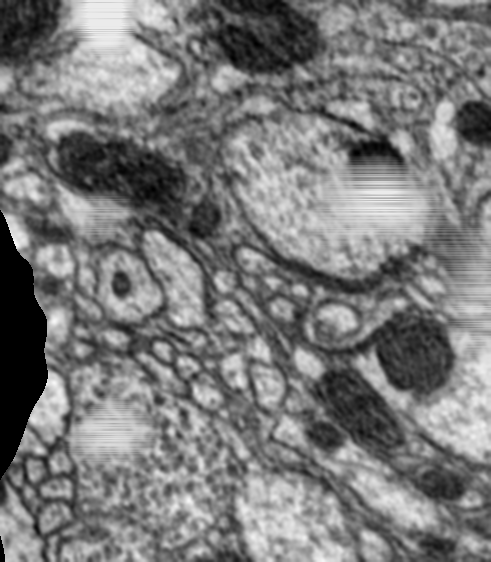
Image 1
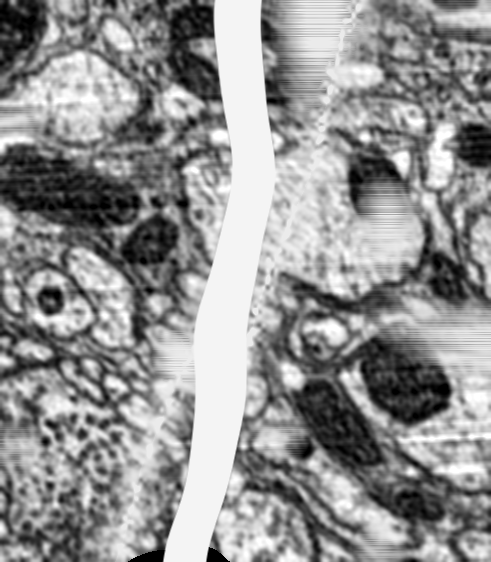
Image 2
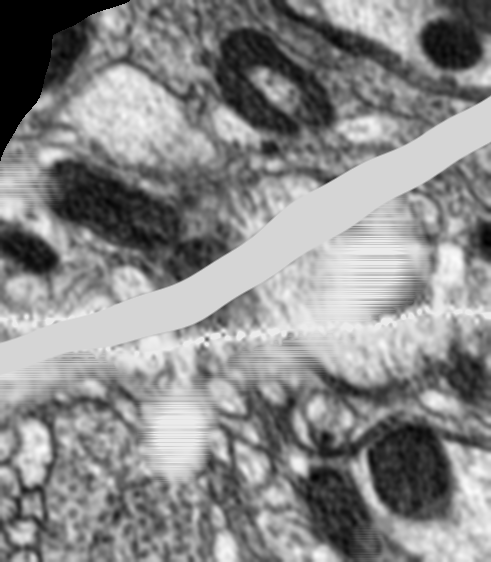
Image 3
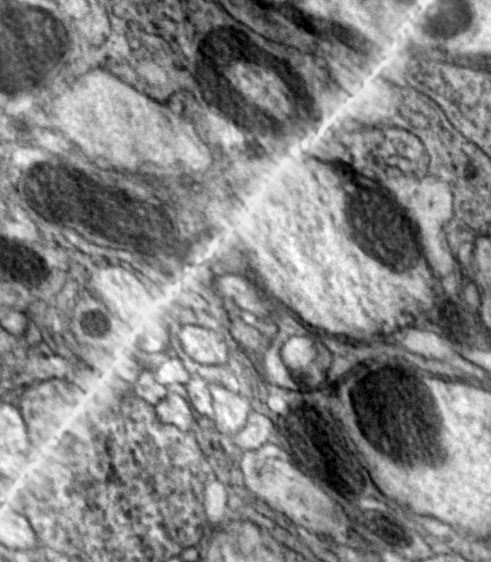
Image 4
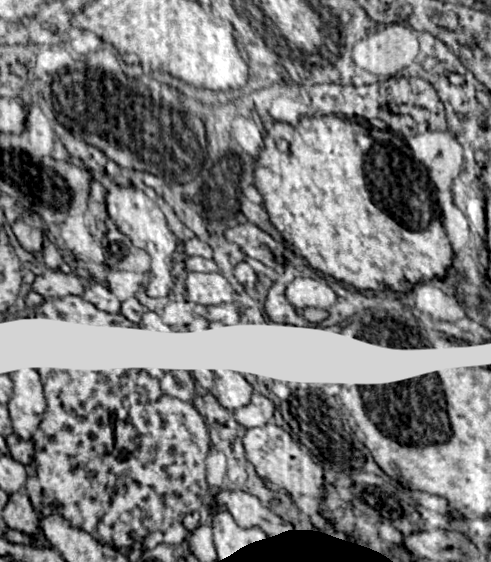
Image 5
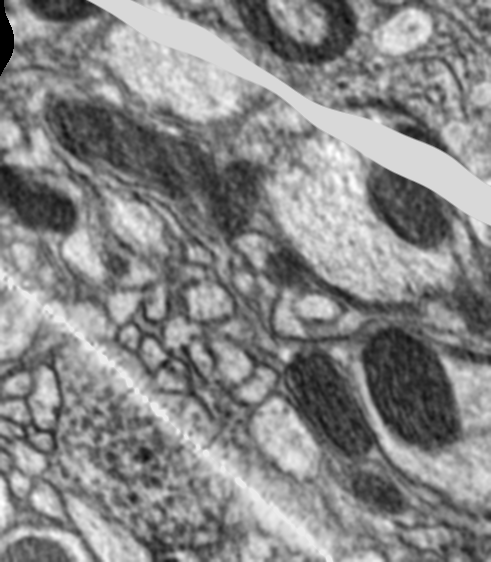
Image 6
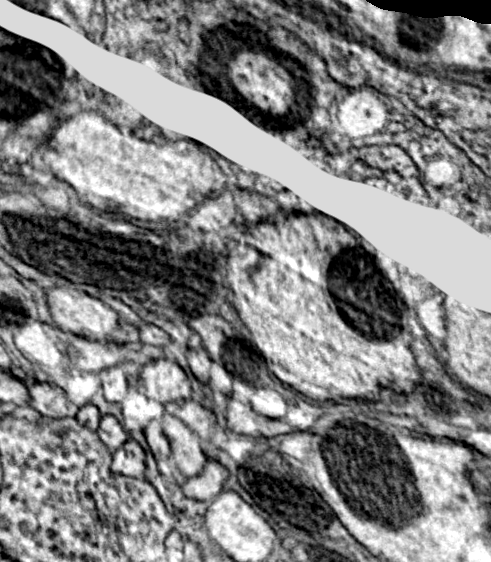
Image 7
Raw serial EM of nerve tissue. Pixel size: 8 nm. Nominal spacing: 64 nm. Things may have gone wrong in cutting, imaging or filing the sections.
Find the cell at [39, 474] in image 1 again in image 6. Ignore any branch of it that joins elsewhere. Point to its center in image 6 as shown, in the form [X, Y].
[2, 426]

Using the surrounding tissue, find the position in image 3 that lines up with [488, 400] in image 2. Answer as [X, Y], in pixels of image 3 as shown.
[485, 491]

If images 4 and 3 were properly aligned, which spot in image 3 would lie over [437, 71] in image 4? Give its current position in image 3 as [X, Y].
[445, 101]

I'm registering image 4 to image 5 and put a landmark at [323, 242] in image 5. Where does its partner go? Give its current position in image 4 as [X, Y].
[316, 294]

